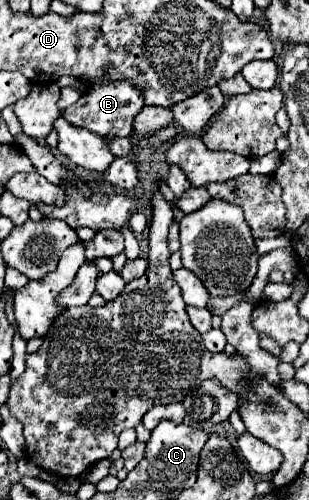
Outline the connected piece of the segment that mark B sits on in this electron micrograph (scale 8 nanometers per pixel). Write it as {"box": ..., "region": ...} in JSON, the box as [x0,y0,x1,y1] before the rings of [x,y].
{"box":[64,80,144,138],"region":[[[128,80],[120,82],[108,82],[108,84],[96,84],[86,92],[86,108],[84,108],[84,96],[64,110],[64,118],[68,124],[76,128],[86,128],[102,138],[130,138],[134,128],[134,116],[144,108],[144,94]]]}

